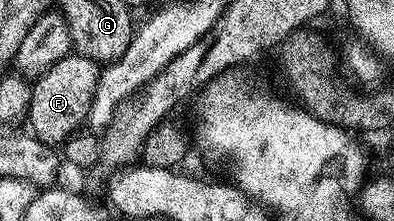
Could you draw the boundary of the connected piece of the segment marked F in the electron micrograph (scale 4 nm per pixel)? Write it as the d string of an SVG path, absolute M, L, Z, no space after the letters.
M73 54L62 58L62 62L54 62L50 70L35 77L26 117L31 135L44 144L63 145L81 127L79 124L85 123L88 112L92 109L92 99L100 81L101 71L101 65L95 60Z

